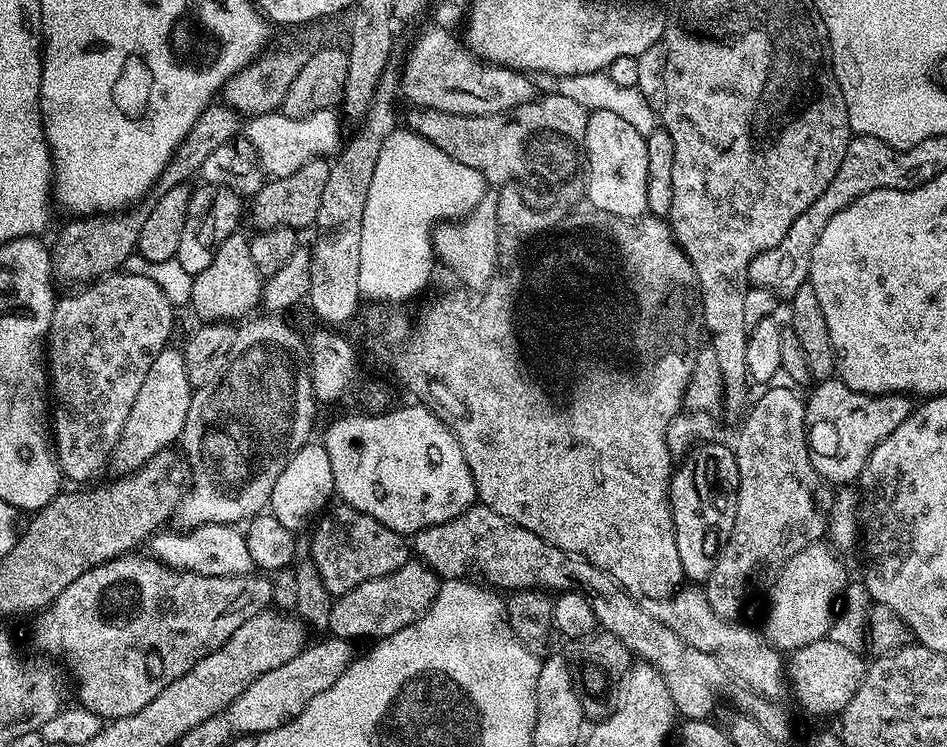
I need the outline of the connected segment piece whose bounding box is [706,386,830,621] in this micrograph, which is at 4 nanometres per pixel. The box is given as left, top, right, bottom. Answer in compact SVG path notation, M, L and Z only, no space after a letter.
M768 386L763 389L764 392L756 401L751 401L752 409L748 412L748 417L744 420L744 425L740 428L740 433L736 436L736 444L734 443L734 451L736 453L736 461L738 462L738 478L740 485L738 486L738 494L736 495L736 513L734 514L734 530L730 530L730 538L724 543L724 548L720 551L720 557L716 559L714 570L710 574L710 578L706 582L706 591L708 593L708 601L717 614L723 620L735 621L736 616L740 612L740 607L744 604L744 595L748 592L748 579L759 570L760 564L773 564L779 566L788 560L794 554L798 554L798 550L802 550L806 546L823 541L824 527L827 529L830 524L830 496L828 500L829 489L826 487L825 481L820 479L818 470L814 470L812 465L812 453L808 450L808 428L804 425L804 410L806 407L805 401L800 400L791 392L793 389L788 388L772 388L776 386Z

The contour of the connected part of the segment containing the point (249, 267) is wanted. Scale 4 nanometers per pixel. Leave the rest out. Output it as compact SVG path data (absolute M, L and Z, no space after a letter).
M237 230L218 246L210 266L191 277L192 308L200 322L240 322L257 311L262 300L262 275L250 254L250 240Z

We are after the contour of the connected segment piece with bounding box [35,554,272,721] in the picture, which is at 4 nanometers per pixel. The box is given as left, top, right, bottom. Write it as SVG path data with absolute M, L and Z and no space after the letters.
M140 555L119 556L117 560L108 560L104 564L94 566L94 570L86 570L86 574L82 574L82 578L74 578L74 582L70 582L70 586L66 586L66 590L62 590L62 594L58 594L54 603L48 605L35 617L35 620L37 619L37 646L52 656L64 655L68 659L68 668L72 671L73 678L76 679L76 696L80 699L77 701L105 721L129 716L142 710L142 706L154 702L154 698L158 698L158 694L162 694L162 690L166 690L166 686L170 686L170 682L182 678L186 674L186 670L190 670L190 666L194 666L200 661L200 657L218 650L218 646L222 646L226 642L226 638L230 638L230 634L234 634L234 630L238 630L238 626L242 626L242 622L246 622L254 614L265 611L272 604L272 582L267 575L203 576L197 572L172 568L151 555Z

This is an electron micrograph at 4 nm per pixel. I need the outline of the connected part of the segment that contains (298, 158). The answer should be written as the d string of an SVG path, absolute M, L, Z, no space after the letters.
M327 108L318 110L306 118L290 118L280 110L267 112L261 116L251 117L247 121L246 136L248 132L248 138L252 142L250 143L251 149L255 152L259 165L269 177L289 176L294 174L294 170L302 170L302 166L306 166L306 162L310 162L314 158L332 158L340 151L342 136L340 140L340 116L338 113L340 112L336 108Z

